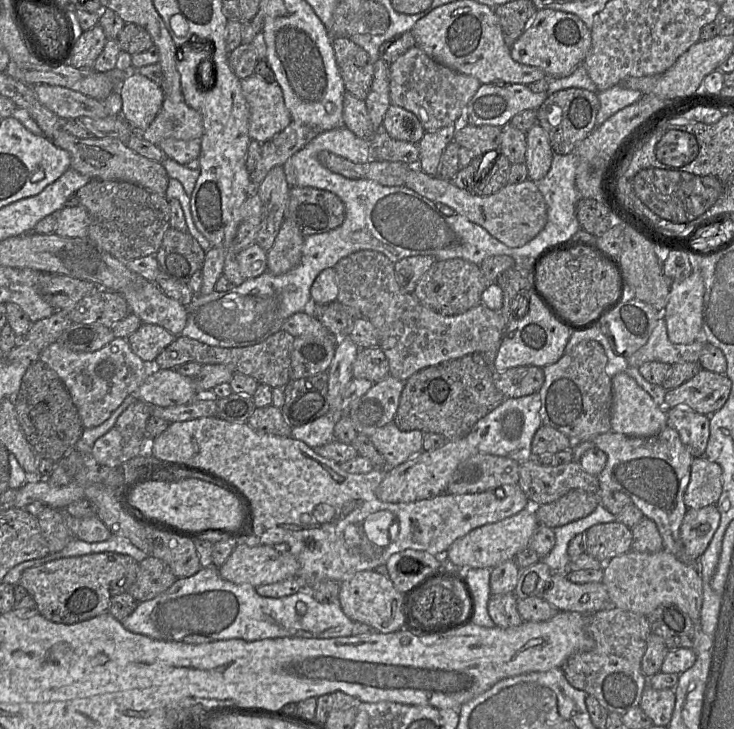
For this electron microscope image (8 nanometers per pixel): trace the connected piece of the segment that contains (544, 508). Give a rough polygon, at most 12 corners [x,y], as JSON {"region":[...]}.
{"region":[[575,489],[535,506],[540,524],[554,529],[588,516],[598,493]]}

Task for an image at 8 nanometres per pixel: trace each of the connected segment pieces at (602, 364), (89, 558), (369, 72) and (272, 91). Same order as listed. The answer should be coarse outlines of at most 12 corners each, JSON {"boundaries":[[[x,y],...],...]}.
{"boundaries":[[[585,340],[543,369],[543,425],[573,442],[612,431],[612,382]],[[98,552],[27,568],[35,609],[74,624],[108,611],[139,563]],[[348,38],[332,46],[346,93],[364,100],[374,72]],[[241,80],[249,136],[264,143],[292,121],[277,82]]]}

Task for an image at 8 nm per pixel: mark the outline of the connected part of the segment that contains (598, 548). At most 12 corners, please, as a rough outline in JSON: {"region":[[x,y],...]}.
{"region":[[619,521],[586,532],[585,553],[601,563],[631,551]]}

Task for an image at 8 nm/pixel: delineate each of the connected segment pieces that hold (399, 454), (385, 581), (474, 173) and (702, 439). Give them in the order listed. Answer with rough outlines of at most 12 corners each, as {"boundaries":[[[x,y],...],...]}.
{"boundaries":[[[394,422],[369,438],[395,468],[423,450],[422,431]],[[364,570],[341,581],[339,603],[381,633],[404,629],[406,594]],[[500,149],[474,156],[467,166],[474,193],[506,186],[511,165]],[[667,409],[668,423],[694,458],[703,457],[709,416]]]}

